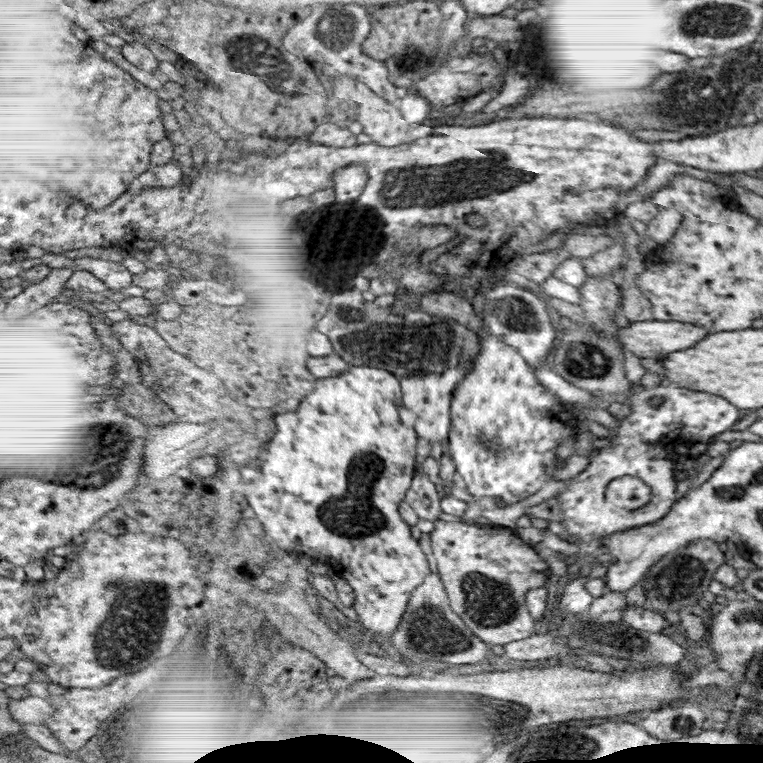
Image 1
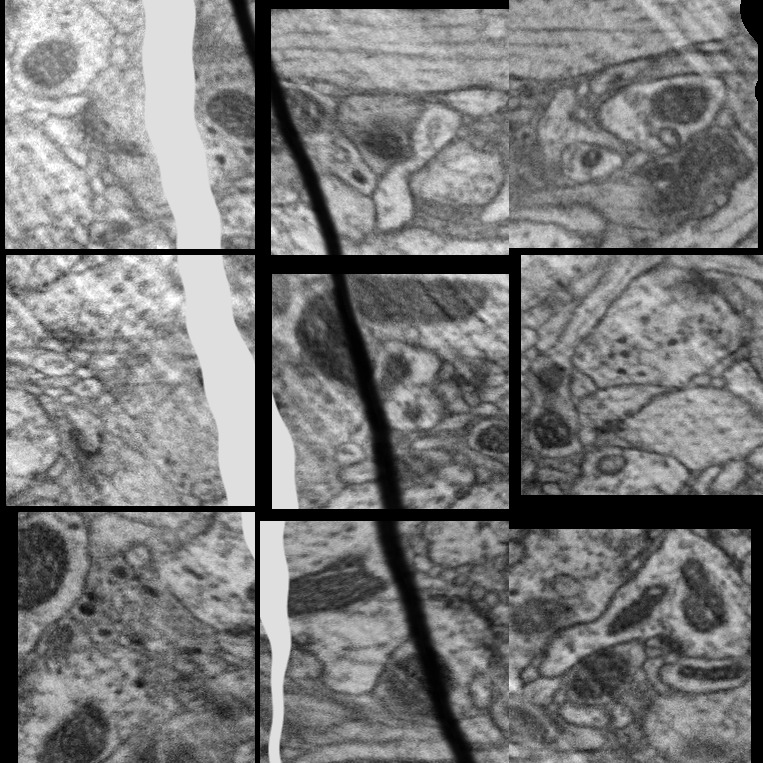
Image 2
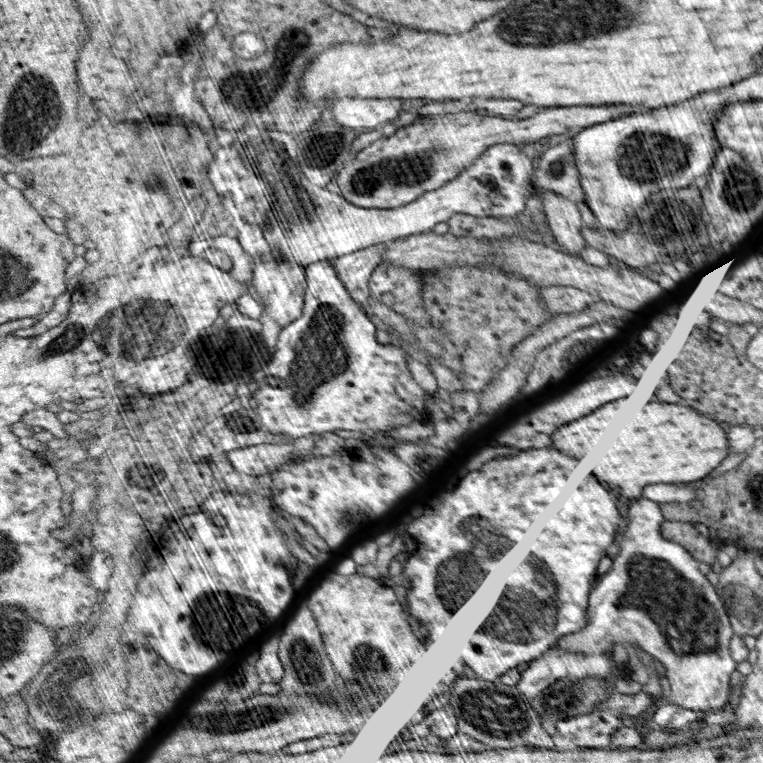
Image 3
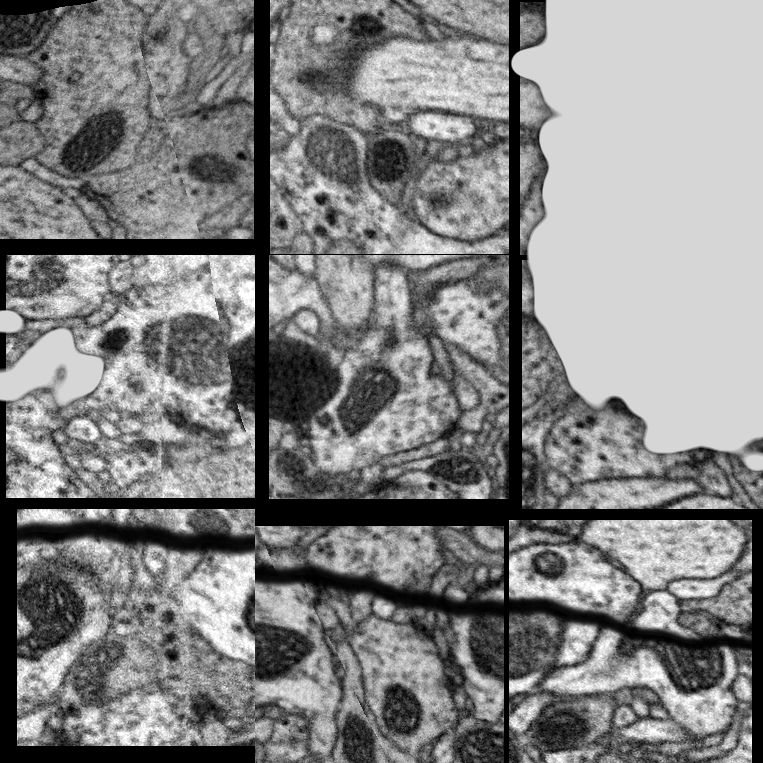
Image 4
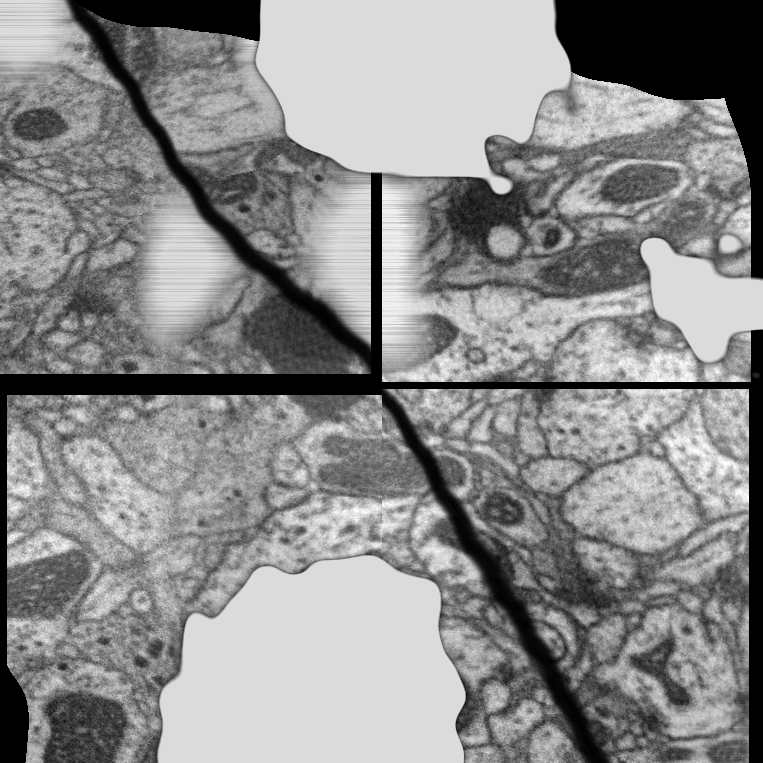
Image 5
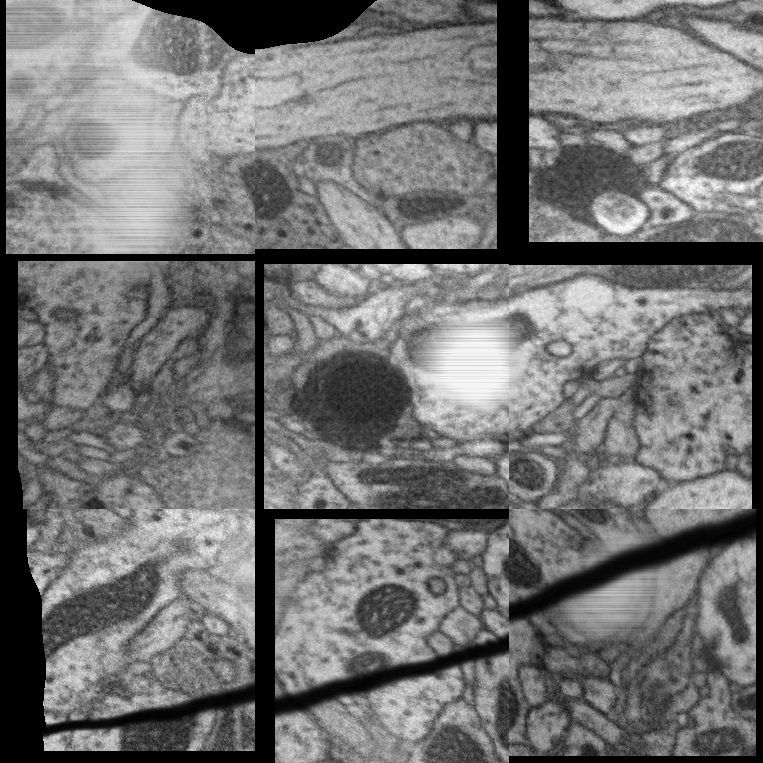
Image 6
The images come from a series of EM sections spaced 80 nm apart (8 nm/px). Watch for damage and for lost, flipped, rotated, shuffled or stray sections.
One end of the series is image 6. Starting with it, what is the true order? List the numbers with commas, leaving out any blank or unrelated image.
6, 5, 1, 2, 4, 3

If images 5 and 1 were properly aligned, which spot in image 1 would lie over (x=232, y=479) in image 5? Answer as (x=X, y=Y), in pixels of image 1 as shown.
(x=271, y=355)

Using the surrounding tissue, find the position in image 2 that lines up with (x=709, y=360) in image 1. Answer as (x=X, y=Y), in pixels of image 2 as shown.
(x=655, y=423)

